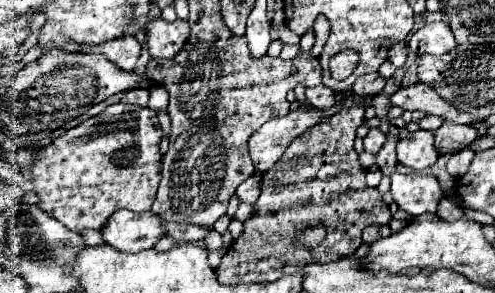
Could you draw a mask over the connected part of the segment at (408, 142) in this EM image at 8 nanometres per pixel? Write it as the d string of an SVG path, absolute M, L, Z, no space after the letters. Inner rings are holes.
M429 130L411 132L407 138L401 138L397 142L397 160L403 166L423 170L423 168L435 164L437 158L439 158L439 154L433 146L433 132L429 132Z

